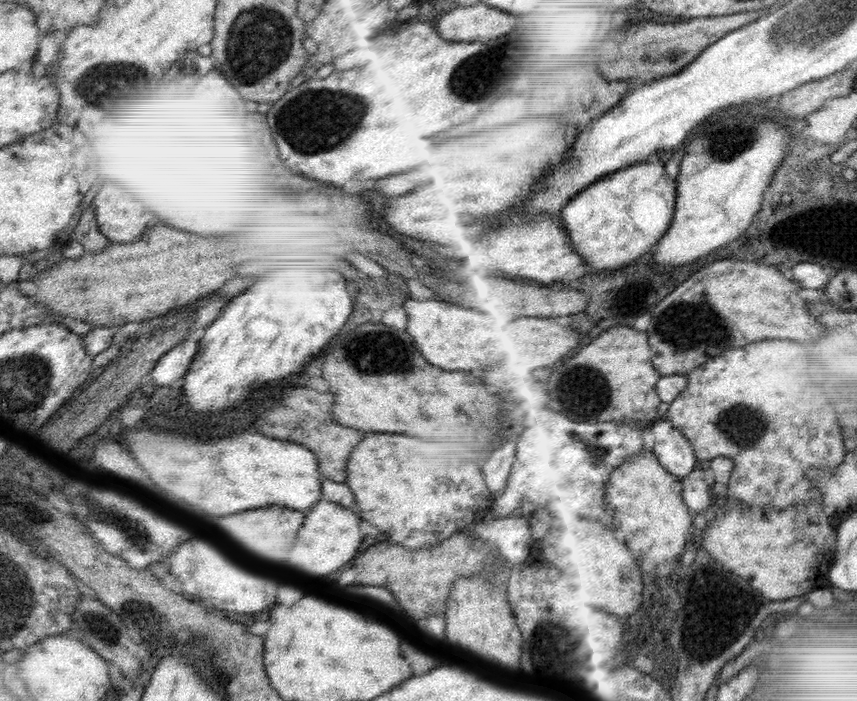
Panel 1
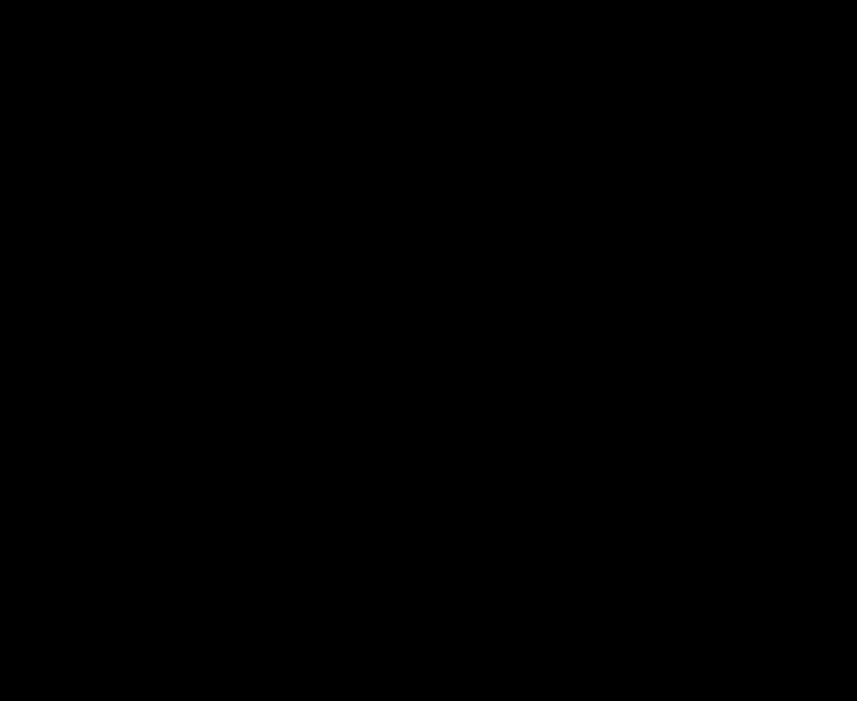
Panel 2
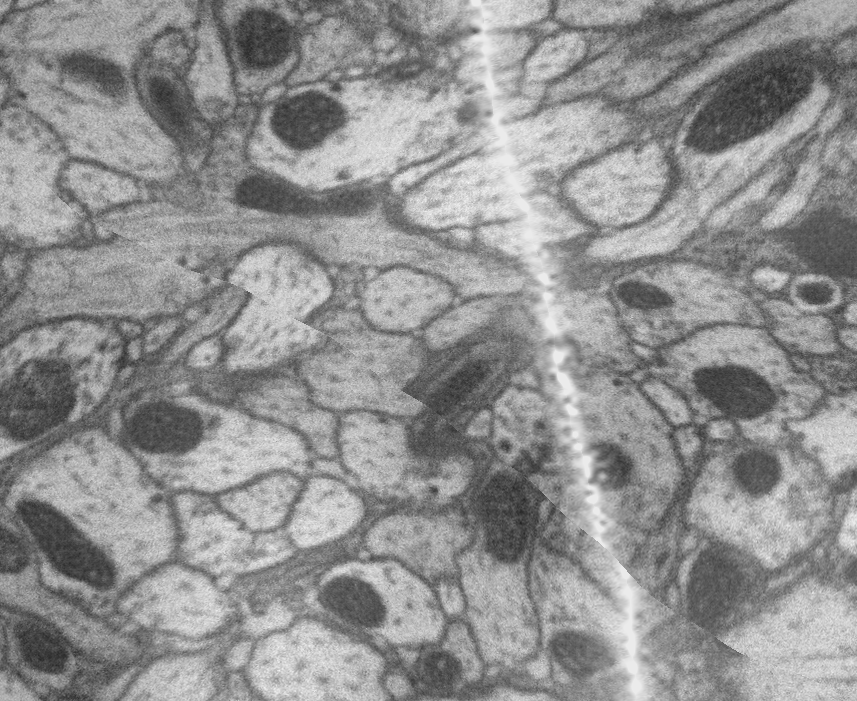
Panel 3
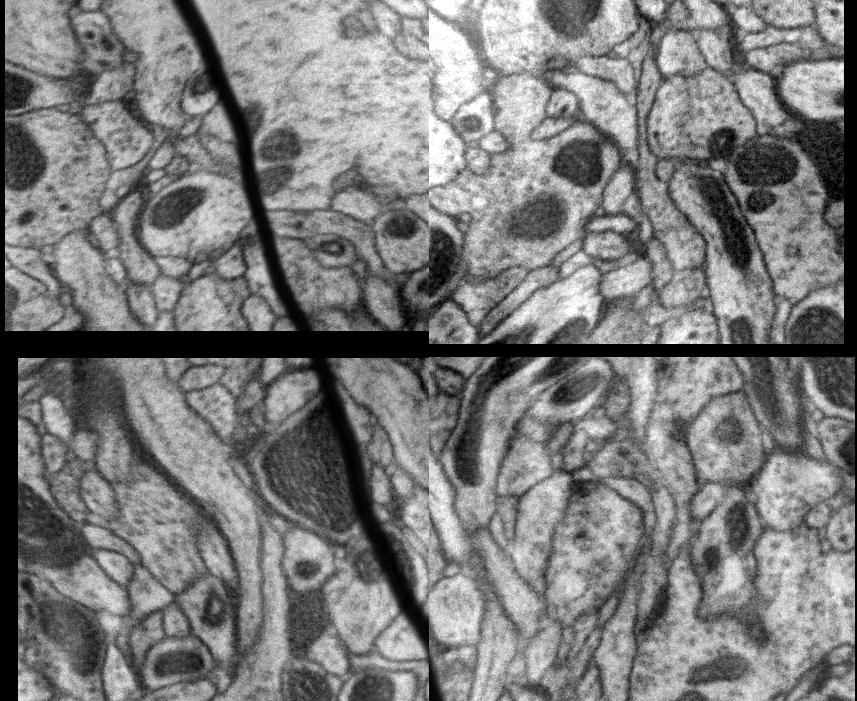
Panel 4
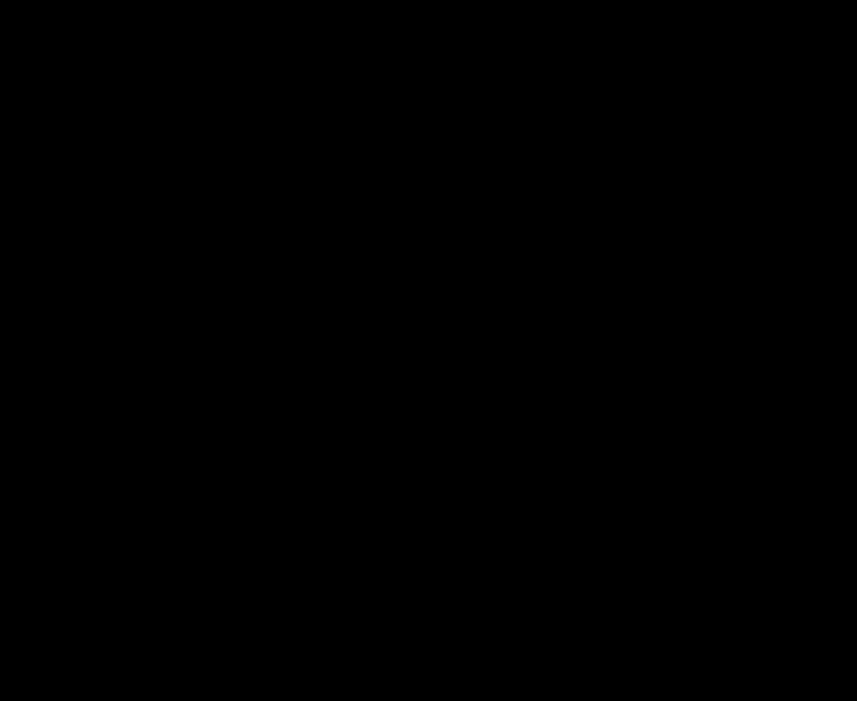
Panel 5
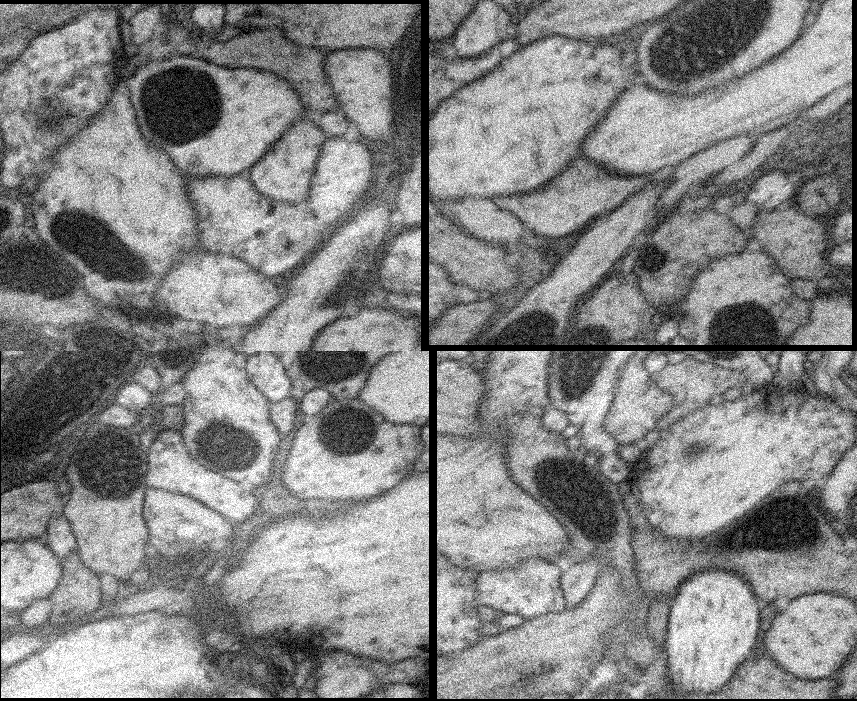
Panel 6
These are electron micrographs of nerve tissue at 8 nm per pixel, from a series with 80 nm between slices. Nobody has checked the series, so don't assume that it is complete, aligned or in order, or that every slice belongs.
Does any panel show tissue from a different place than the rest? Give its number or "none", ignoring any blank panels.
4

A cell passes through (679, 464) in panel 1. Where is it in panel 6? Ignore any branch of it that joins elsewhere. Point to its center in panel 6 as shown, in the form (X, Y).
(265, 369)

